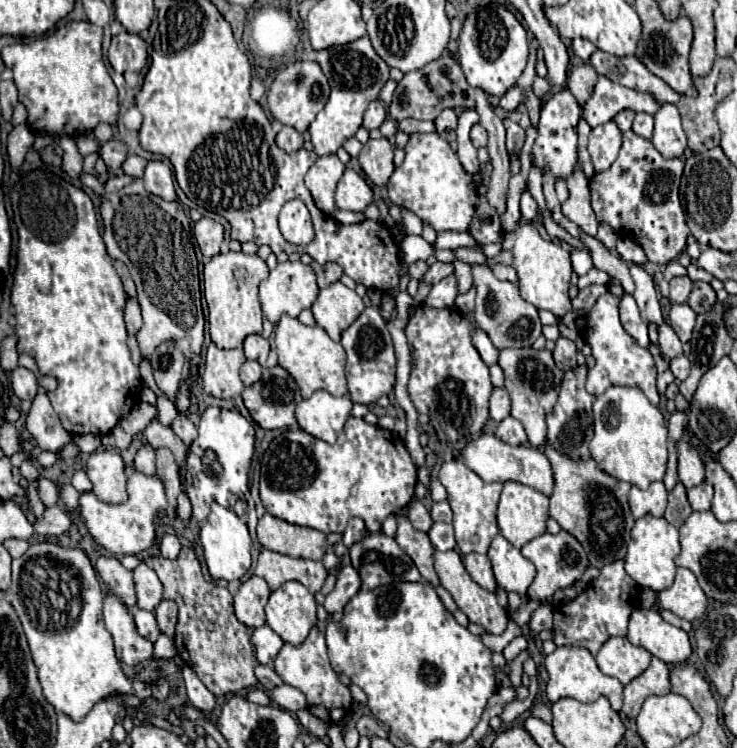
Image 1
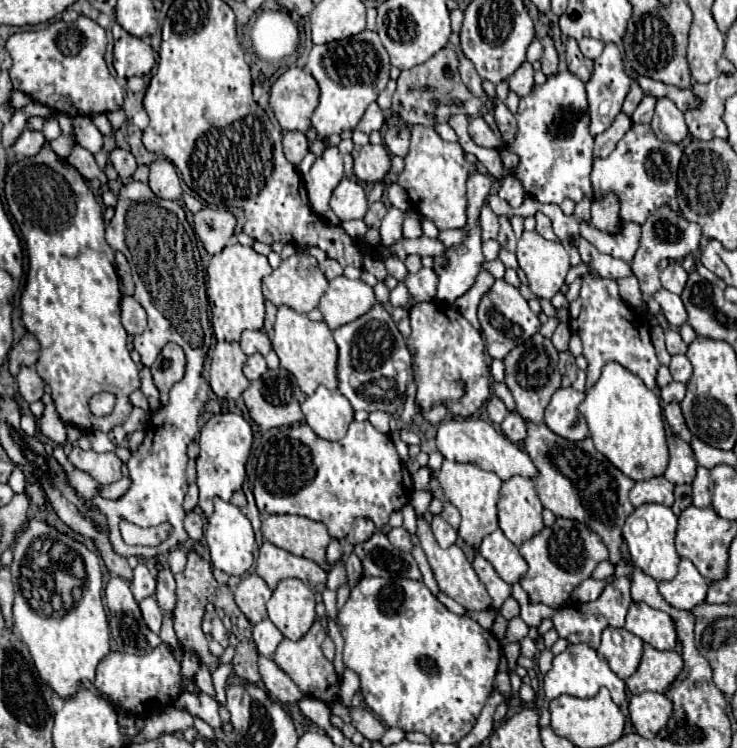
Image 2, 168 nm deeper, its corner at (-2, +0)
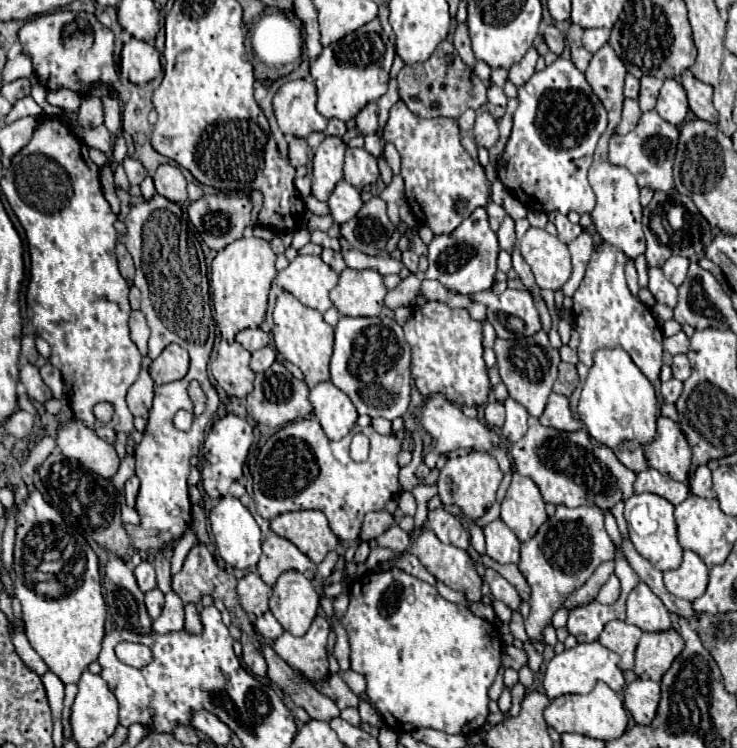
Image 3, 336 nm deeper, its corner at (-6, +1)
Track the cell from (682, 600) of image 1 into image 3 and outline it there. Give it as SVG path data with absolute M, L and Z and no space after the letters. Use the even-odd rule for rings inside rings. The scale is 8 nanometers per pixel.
M685 551L683 563L679 565L679 569L665 571L663 577L665 577L665 587L669 593L687 601L695 601L707 589L709 569L693 551Z

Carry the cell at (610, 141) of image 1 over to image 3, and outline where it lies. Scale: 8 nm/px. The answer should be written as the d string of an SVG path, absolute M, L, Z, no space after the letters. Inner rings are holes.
M625 99L623 119L621 119L621 123L617 125L617 129L615 129L615 135L627 135L631 129L635 129L635 125L639 123L639 117L641 117L639 103L633 101L633 99Z

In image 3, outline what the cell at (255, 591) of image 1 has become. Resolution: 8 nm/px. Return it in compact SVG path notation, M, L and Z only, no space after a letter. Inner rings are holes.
M257 571L247 573L245 577L239 579L237 583L237 593L239 593L239 603L241 607L253 615L261 617L265 611L269 611L269 599L271 599L271 587L263 583Z

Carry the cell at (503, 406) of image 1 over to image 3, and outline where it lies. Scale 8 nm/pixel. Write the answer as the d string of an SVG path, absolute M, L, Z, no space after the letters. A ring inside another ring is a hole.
M497 401L487 403L487 407L485 407L485 419L487 419L487 423L491 427L501 429L503 421L505 421L505 407L501 403L497 403Z

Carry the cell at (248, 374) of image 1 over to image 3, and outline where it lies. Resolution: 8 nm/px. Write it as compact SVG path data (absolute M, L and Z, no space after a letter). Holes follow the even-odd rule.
M273 347L259 349L259 351L251 353L251 371L253 373L263 373L273 365L273 361L275 361L275 349Z

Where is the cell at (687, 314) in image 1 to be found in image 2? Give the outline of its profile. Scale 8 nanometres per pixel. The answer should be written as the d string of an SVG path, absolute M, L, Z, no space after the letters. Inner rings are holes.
M661 288L653 294L655 302L661 306L663 310L663 316L667 318L667 322L671 326L683 326L687 322L687 312L685 312L685 306L681 302L681 298L677 294L671 294L669 290Z

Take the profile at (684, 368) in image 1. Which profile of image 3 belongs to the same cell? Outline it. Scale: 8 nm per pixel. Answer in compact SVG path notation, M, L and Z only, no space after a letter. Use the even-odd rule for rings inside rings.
M675 355L671 369L673 369L673 377L675 377L675 379L685 381L685 379L691 375L691 363L689 363L687 355Z

